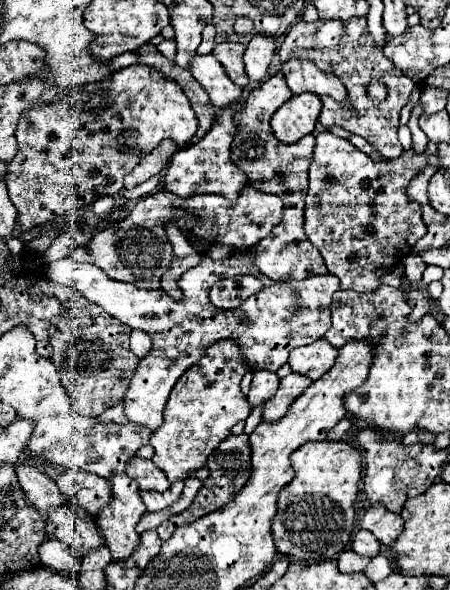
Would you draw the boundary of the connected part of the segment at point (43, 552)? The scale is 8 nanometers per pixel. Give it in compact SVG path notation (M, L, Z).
M55 537L47 539L39 547L39 557L41 557L43 565L47 565L47 567L51 567L57 573L62 574L78 573L82 561L69 551L69 547L65 547L65 543L61 543Z

